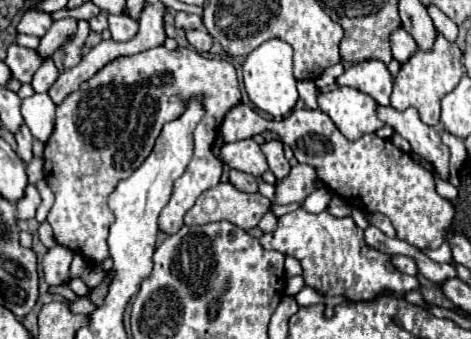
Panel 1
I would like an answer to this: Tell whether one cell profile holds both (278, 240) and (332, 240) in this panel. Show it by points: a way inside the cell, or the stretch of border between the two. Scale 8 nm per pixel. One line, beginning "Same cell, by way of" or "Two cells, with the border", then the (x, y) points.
Same cell, by way of (288, 230), (316, 235)

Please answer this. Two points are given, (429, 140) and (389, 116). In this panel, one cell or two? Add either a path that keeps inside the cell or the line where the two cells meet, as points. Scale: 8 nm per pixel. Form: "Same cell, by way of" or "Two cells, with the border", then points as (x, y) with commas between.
Same cell, by way of (419, 135)

